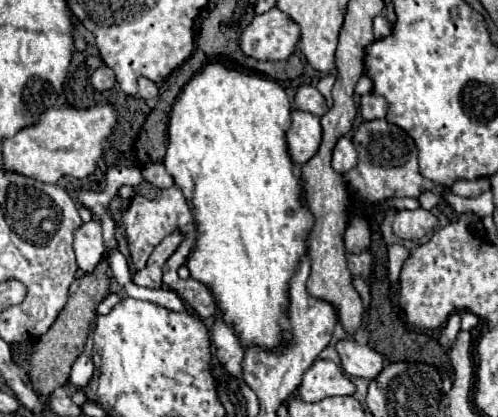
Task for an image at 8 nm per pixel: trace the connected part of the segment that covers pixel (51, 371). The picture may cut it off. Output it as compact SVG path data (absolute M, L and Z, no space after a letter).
M107 255L103 257L103 261L95 267L93 273L83 275L81 279L75 279L69 287L69 301L63 307L63 311L59 313L57 321L51 325L51 329L35 343L33 353L31 353L31 371L29 377L33 381L33 387L39 395L49 395L55 387L61 387L67 383L69 379L69 371L73 361L83 353L91 323L95 319L95 311L97 305L105 299L105 295L109 293L109 277L107 277L107 269L109 269L109 261Z

